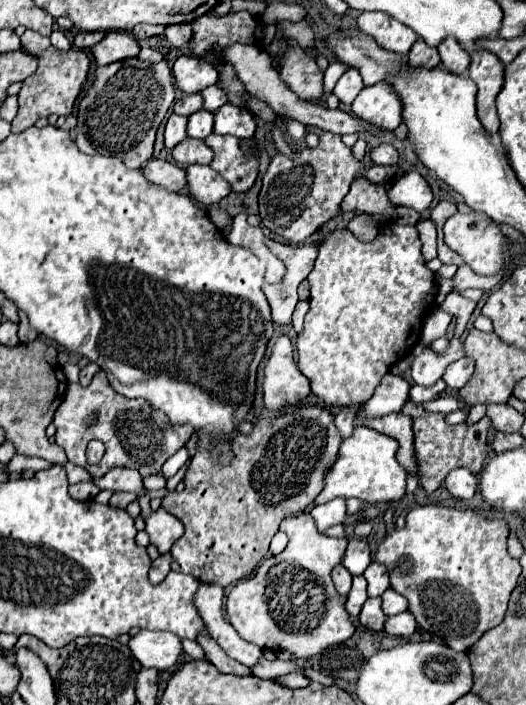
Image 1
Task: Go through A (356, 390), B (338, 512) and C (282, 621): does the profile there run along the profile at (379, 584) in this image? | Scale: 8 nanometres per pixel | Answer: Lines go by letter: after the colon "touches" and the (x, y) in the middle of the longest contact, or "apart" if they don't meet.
A: apart
B: apart
C: apart

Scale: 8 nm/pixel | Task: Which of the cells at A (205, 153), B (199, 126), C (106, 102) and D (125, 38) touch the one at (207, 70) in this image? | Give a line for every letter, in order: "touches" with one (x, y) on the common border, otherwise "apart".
A: apart
B: apart
C: touches (173, 78)
D: apart

